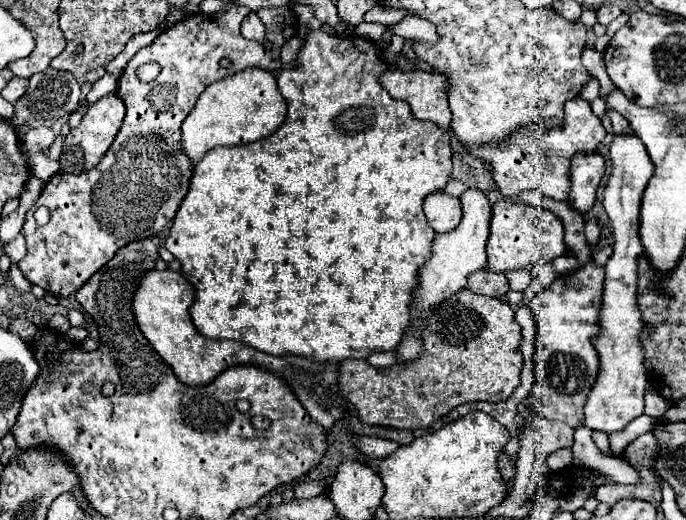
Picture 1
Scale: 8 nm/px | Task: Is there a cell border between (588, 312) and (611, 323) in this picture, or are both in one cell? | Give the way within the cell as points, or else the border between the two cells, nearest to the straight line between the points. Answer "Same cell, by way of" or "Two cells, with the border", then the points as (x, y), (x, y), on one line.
Two cells, with the border (587, 399), (591, 388), (593, 388), (597, 381), (600, 370), (600, 358), (595, 348), (594, 339), (602, 332), (599, 316), (603, 307), (605, 267)

